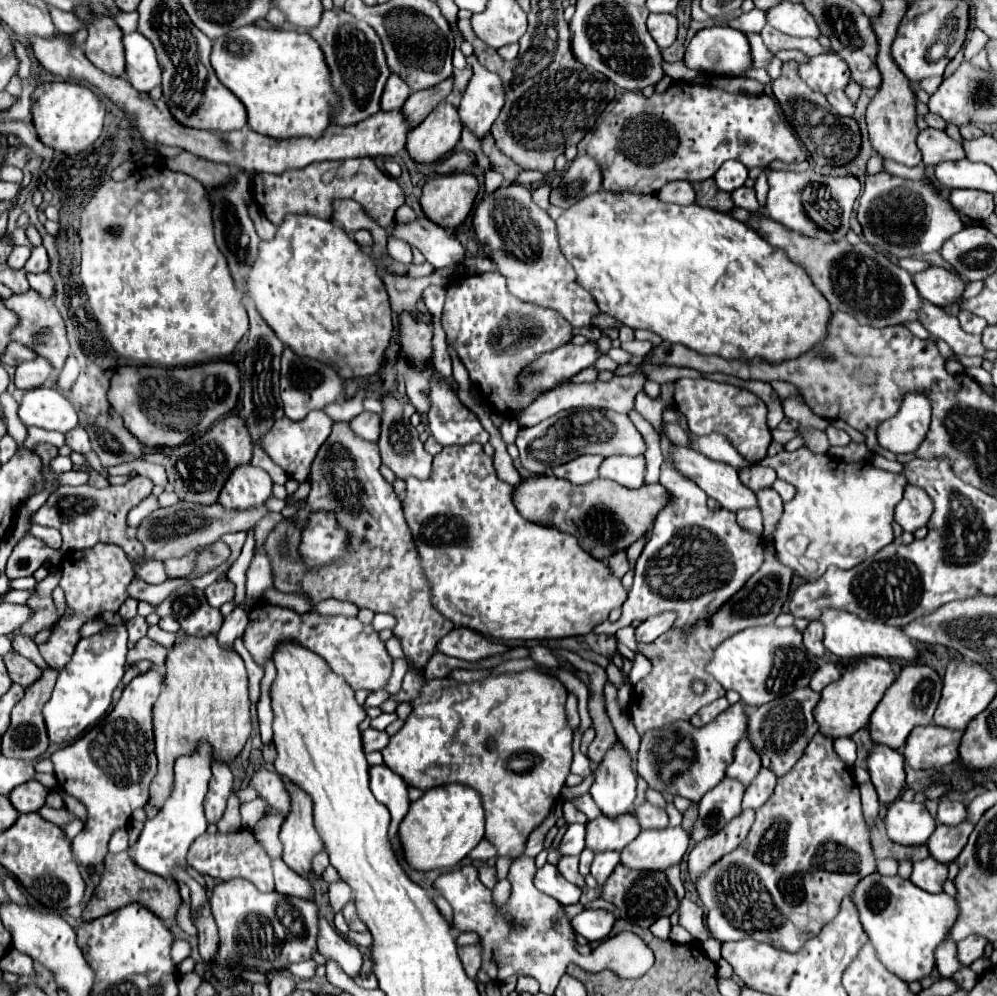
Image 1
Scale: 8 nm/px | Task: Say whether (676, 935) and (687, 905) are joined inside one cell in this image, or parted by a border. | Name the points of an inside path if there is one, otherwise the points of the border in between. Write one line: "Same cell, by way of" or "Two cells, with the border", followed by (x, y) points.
Two cells, with the border (679, 924), (682, 925), (682, 927), (685, 927), (691, 933), (691, 936), (696, 941)

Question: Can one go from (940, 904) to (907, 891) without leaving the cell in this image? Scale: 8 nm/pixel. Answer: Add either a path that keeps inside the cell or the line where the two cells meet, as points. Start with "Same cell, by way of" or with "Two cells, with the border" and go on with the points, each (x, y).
Same cell, by way of (925, 909)

